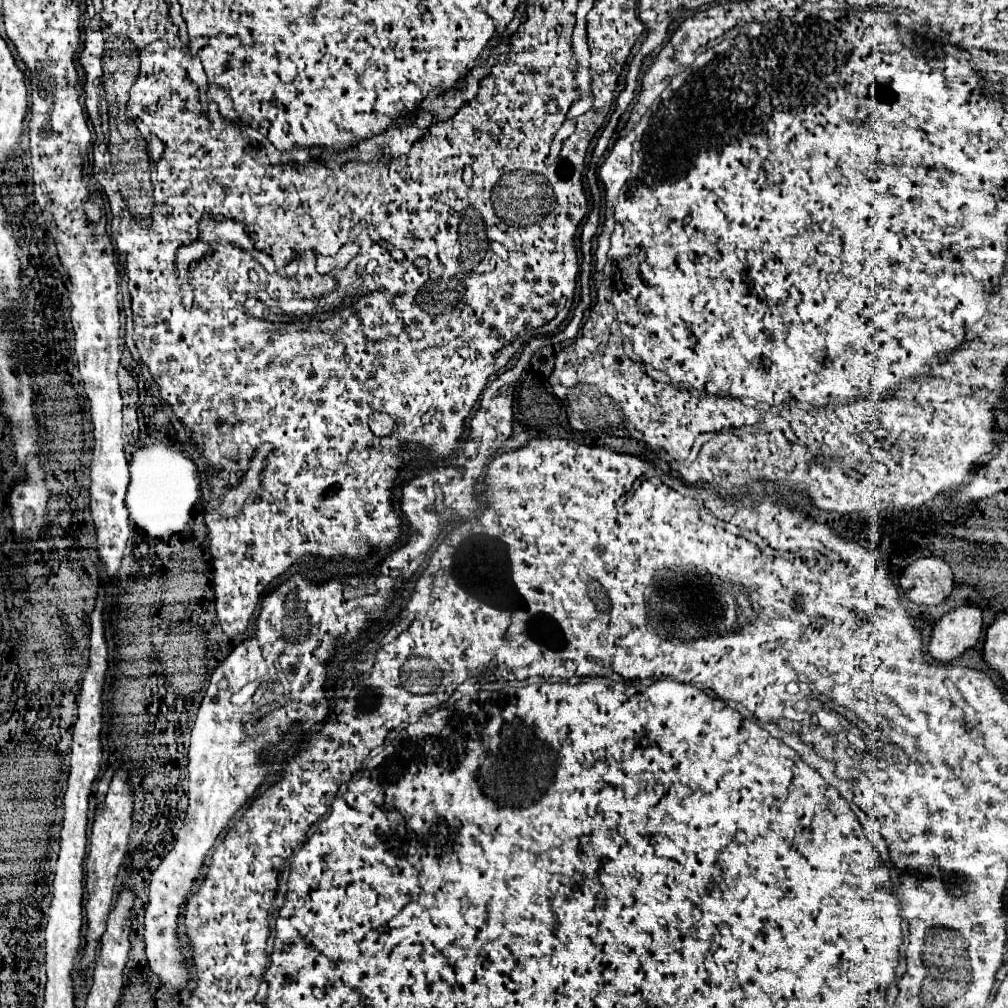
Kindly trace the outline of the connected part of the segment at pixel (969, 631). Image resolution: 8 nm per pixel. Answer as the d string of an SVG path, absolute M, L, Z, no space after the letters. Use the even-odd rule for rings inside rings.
M960 606L944 614L928 644L928 654L936 662L952 662L968 648L974 648L982 632L982 610L978 606Z

